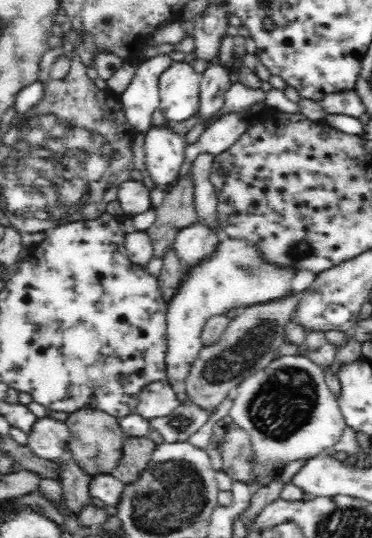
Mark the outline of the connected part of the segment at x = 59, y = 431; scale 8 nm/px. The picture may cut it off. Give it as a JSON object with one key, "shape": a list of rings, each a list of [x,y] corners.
{"shape":[[[45,416],[37,418],[28,430],[27,447],[36,455],[54,462],[68,452],[71,431],[66,424]]]}

